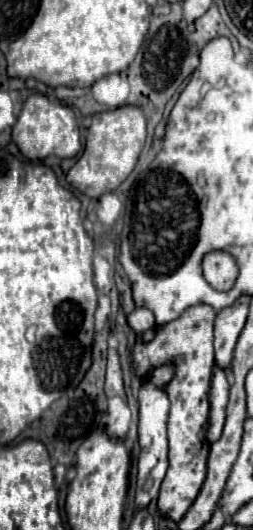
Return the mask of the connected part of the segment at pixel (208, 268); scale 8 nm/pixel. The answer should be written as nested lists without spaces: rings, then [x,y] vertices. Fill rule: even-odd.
[[[209,252],[203,262],[203,276],[215,290],[229,290],[237,278],[237,264],[227,252]]]

